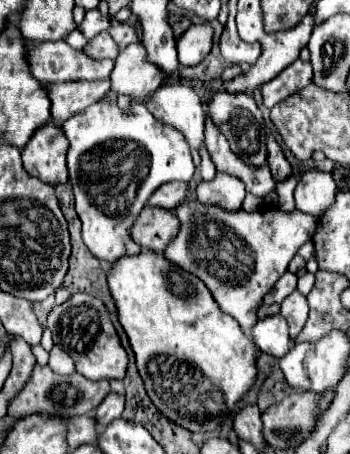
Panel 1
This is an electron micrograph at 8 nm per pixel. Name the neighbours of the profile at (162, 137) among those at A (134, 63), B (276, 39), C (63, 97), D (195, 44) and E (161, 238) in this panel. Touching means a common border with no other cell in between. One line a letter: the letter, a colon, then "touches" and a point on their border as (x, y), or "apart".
A: touches (138, 103)
B: apart
C: touches (84, 109)
D: apart
E: touches (135, 222)

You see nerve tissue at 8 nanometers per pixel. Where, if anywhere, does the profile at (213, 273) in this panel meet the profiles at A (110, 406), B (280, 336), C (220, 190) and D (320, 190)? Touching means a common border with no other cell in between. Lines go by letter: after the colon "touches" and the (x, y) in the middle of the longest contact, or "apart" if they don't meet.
A: apart
B: touches (253, 326)
C: touches (218, 206)
D: touches (307, 213)

